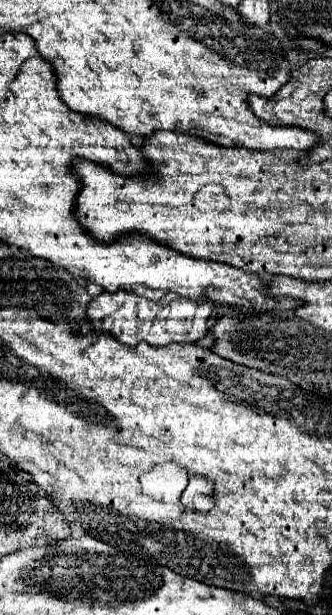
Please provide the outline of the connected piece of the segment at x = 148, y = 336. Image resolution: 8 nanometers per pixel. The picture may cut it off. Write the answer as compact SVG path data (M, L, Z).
M103 292L91 300L87 308L87 320L93 322L93 332L111 334L121 344L137 346L141 340L151 346L163 346L171 342L197 342L203 338L207 330L207 322L211 318L213 304L209 300L177 300L177 294L169 292L159 302L151 302L143 296L135 296L135 292Z

